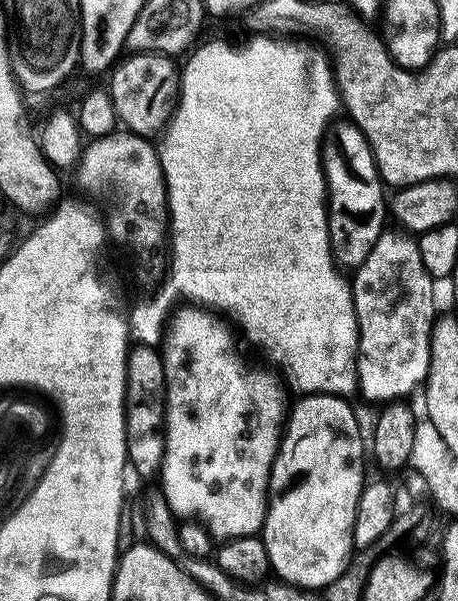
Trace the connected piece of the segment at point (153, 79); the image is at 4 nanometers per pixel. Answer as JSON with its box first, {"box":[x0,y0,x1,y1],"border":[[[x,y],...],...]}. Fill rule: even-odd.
{"box":[109,52,181,138],"border":[[[135,52],[131,57],[120,59],[110,73],[109,91],[115,103],[115,115],[118,123],[126,131],[144,138],[162,133],[175,111],[177,93],[181,87],[177,75],[177,64],[170,55],[158,52]]]}

